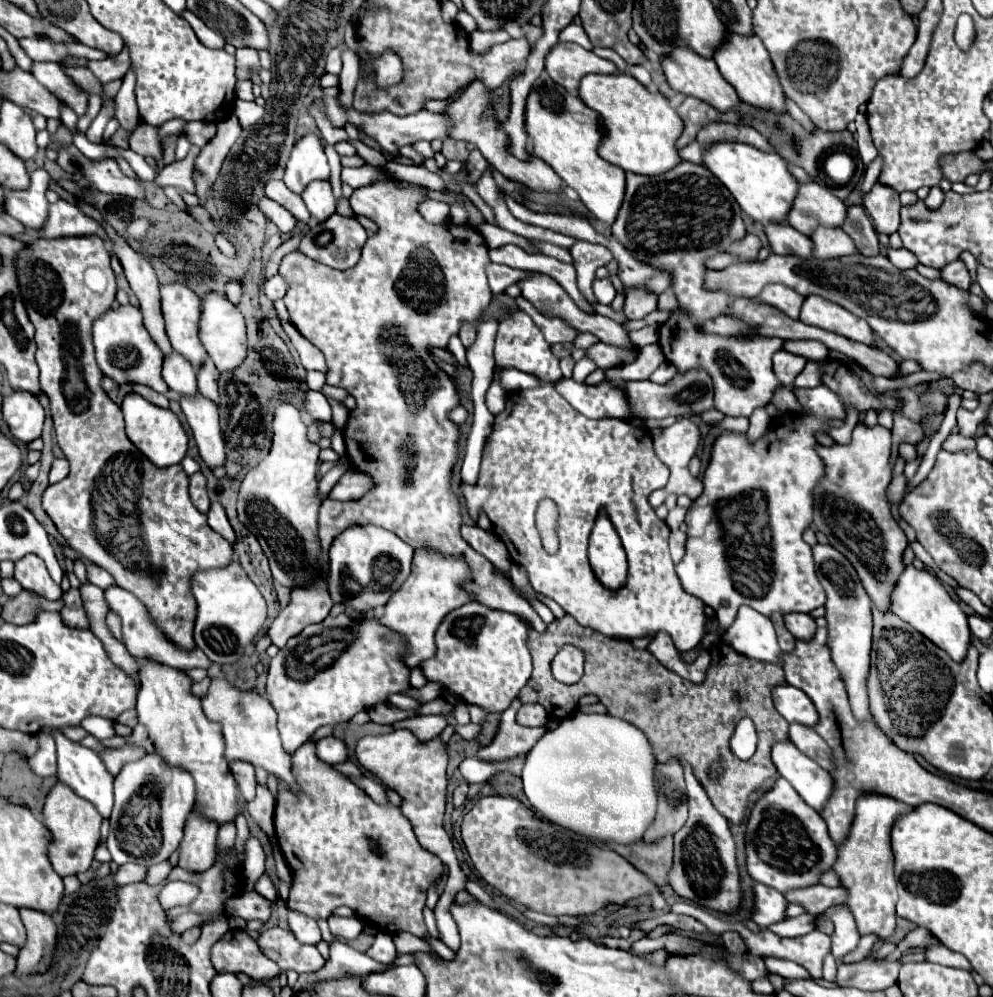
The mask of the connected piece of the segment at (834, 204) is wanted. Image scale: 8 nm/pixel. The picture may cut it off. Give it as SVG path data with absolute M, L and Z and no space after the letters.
M800 184L800 192L788 216L788 224L806 236L812 236L814 228L820 224L840 228L846 220L846 208L848 206L840 198L836 198L820 184Z

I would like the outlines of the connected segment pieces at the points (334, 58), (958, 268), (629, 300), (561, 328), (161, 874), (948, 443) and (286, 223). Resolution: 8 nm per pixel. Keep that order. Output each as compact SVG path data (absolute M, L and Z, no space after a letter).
M338 44L336 48L330 50L330 54L326 58L326 72L340 74L340 70L342 70L342 58L340 58L342 52L344 52L344 44Z
M958 258L954 262L950 262L946 268L942 268L942 274L940 274L946 282L958 286L958 288L964 288L968 290L970 286L970 270L966 268L966 264Z
M642 286L630 288L626 292L626 302L624 302L622 312L624 312L624 316L628 320L642 320L650 312L656 310L656 300L658 298L654 294L650 294L650 292L646 292Z
M518 296L516 302L518 302L520 310L524 310L524 312L536 322L536 326L542 330L544 338L546 338L550 344L571 343L578 335L579 332L575 328L570 328L566 322L562 322L562 320L558 320L558 318L550 320L550 318L542 316L542 314L540 314L530 302L526 302L522 296Z
M166 860L166 862L162 862L162 864L154 864L152 868L148 868L146 882L148 882L148 884L158 884L158 882L162 882L172 868L174 868L174 866L172 866L170 860Z
M950 434L944 444L942 444L944 450L948 452L962 452L962 450L976 450L976 440L974 438L962 438L958 434Z
M266 196L262 200L258 200L258 208L264 212L264 216L268 220L272 220L280 228L280 232L290 232L296 226L296 218L290 216L290 212L286 212L286 208L282 208L280 204L276 204L274 200L270 200Z

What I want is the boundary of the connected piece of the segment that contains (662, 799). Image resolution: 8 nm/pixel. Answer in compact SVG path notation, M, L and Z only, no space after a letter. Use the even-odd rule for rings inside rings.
M672 760L668 764L658 764L656 768L656 790L658 790L658 814L654 824L644 836L646 844L678 832L688 816L686 804L686 784L680 762Z

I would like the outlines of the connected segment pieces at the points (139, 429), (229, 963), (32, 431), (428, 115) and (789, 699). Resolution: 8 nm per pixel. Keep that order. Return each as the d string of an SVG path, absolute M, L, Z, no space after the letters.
M130 392L124 396L122 402L122 412L124 412L124 420L126 420L126 434L128 438L136 444L136 448L152 460L152 464L156 466L170 466L170 464L178 464L188 448L188 436L178 420L178 416L172 410L164 410L154 406L152 402L148 402L144 396Z
M230 930L210 950L216 972L244 972L256 980L270 980L280 974L278 964L262 956L258 942L244 930Z
M14 390L2 400L2 416L18 442L32 442L42 434L44 408L30 392Z
M326 96L326 116L332 120L334 126L338 128L344 128L346 122L352 122L358 130L364 130L368 136L376 138L380 142L380 146L388 152L398 152L404 144L414 144L418 140L434 140L434 138L440 138L444 140L446 138L446 132L450 132L450 120L446 120L446 112L430 112L426 108L422 108L420 112L416 114L410 114L410 116L394 116L390 112L380 112L380 114L360 114L356 110L344 110L334 98L328 98Z
M776 686L772 690L774 706L786 722L796 722L806 728L814 728L818 724L818 712L814 710L812 700L794 686Z

